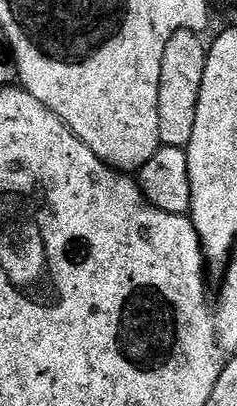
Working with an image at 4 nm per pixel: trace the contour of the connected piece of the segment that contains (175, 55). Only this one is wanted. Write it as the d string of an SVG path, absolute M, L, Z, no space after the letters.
M179 30L167 40L167 48L163 48L163 72L159 76L159 140L162 146L185 150L195 133L195 112L199 108L207 53L207 42L203 38L200 33Z

